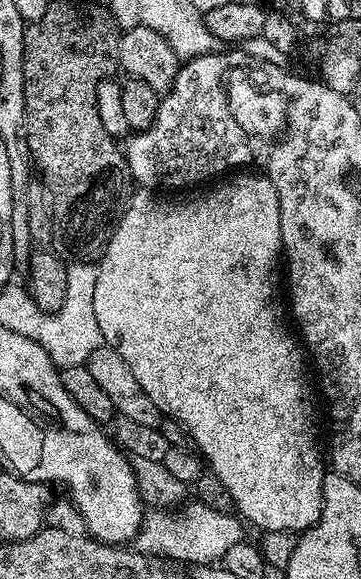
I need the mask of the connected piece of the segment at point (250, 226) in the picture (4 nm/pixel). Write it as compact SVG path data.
M237 172L237 173L234 173L234 174L233 174L233 175L235 175L235 174L237 174L237 175L235 175L235 176L234 176L234 178L233 178L233 179L231 179L231 180L230 180L230 182L221 182L221 183L219 183L219 184L218 184L218 186L213 186L213 187L211 187L211 188L210 188L210 190L201 190L201 191L199 191L199 192L198 192L198 194L191 194L191 193L195 193L195 192L185 192L185 193L182 193L182 194L181 194L181 195L180 195L180 196L182 196L182 198L164 198L164 196L166 196L166 195L165 195L165 194L164 194L164 193L161 193L161 192L154 192L154 191L153 191L153 190L152 190L152 189L144 189L144 188L141 188L141 189L138 189L138 190L137 190L137 191L136 191L136 193L134 193L134 194L133 194L133 195L132 195L132 197L130 197L130 200L129 200L129 207L127 207L127 209L126 209L126 210L125 210L125 211L124 211L124 212L123 212L123 216L122 216L122 217L121 217L121 219L120 219L120 220L119 220L119 224L118 224L118 225L117 225L117 227L116 227L116 228L115 228L115 232L114 232L114 233L113 233L113 235L112 235L112 236L111 236L111 240L110 240L110 241L109 241L109 243L108 243L108 244L107 244L107 248L106 248L106 249L105 249L105 253L104 253L104 254L102 254L102 255L101 255L101 257L100 257L100 259L99 259L99 265L98 265L98 266L97 266L97 279L96 279L96 280L95 280L95 320L99 320L99 332L100 332L100 333L101 333L101 337L102 337L102 339L103 339L103 342L104 342L104 345L107 345L107 346L111 346L111 347L113 347L113 349L114 349L114 350L117 350L117 351L118 351L118 352L119 352L119 356L123 356L123 360L127 360L127 368L131 368L131 372L135 372L135 380L139 380L139 384L140 384L140 385L142 385L142 387L143 387L143 392L147 392L147 396L151 396L151 400L152 400L152 401L153 401L153 403L154 403L154 404L155 404L155 408L156 408L156 409L157 409L157 410L159 410L159 411L161 411L161 413L162 413L162 415L164 415L164 417L167 417L167 418L173 418L173 419L174 419L174 420L175 420L175 421L177 421L177 422L178 422L178 424L179 424L179 425L180 425L180 426L181 426L181 427L183 427L183 429L184 429L184 430L185 430L185 433L186 433L186 435L188 435L188 437L189 437L189 438L190 438L190 439L191 439L191 442L194 442L194 444L193 444L193 443L192 443L192 445L193 445L193 446L194 446L194 447L196 447L196 449L197 449L197 450L198 450L198 451L199 451L199 454L200 454L200 457L201 457L201 458L202 458L202 459L204 459L204 461L205 461L205 462L206 462L206 463L207 463L207 466L208 466L208 469L209 469L209 470L210 470L210 471L211 471L211 472L212 472L212 474L214 474L214 475L215 475L215 476L219 476L219 480L223 480L223 486L224 486L224 487L225 487L225 488L227 488L227 492L231 492L231 500L232 500L232 501L233 501L233 505L234 505L234 507L235 507L235 510L236 510L236 513L237 513L237 514L238 514L238 515L240 515L240 517L241 517L241 518L242 518L242 519L244 519L244 521L245 521L245 522L246 522L246 523L248 523L248 522L247 522L247 521L249 521L249 522L250 522L250 524L251 524L251 525L253 525L253 526L258 526L258 528L259 528L259 529L258 529L258 531L261 531L261 532L264 532L264 531L266 531L266 530L292 530L292 531L294 531L294 532L304 532L304 531L306 531L306 530L308 530L308 529L309 529L309 527L310 527L310 526L314 526L314 524L315 524L315 523L316 523L316 522L317 522L317 521L318 521L318 520L319 520L319 516L320 516L320 515L321 515L321 506L322 506L322 504L324 504L324 503L325 503L325 501L324 501L324 500L323 500L323 480L324 480L324 479L325 479L325 476L326 476L326 473L327 473L327 466L326 466L326 463L325 463L325 462L324 462L324 461L323 461L323 450L322 450L322 447L321 447L321 450L320 450L320 448L319 448L319 447L317 447L317 438L316 438L316 436L315 436L315 435L313 435L313 422L312 422L312 420L311 420L311 419L309 419L309 410L308 410L308 408L307 408L307 407L305 407L305 358L306 358L306 355L305 355L305 354L304 354L304 353L303 353L303 346L302 346L302 343L301 343L301 342L300 342L300 341L298 341L298 339L297 339L297 338L296 338L296 337L295 337L295 334L294 334L294 331L293 331L293 330L292 330L292 329L291 329L291 326L290 326L290 323L289 323L289 322L288 322L288 321L287 321L287 310L286 310L286 307L285 307L285 306L284 306L284 305L283 305L283 294L282 294L282 291L281 291L281 294L280 294L280 292L279 292L279 291L277 291L277 278L276 278L276 276L275 276L275 275L273 275L273 273L275 273L275 272L276 272L276 270L277 270L277 262L278 262L278 266L279 266L279 259L280 259L280 258L281 258L281 257L282 257L282 254L283 254L283 251L282 251L282 249L281 249L281 229L280 229L280 228L279 228L279 196L278 196L278 195L277 195L277 193L276 193L276 192L275 192L275 184L274 184L274 183L273 183L273 181L272 181L272 180L270 180L270 179L269 179L269 178L268 178L268 177L267 177L267 176L266 176L266 175L265 175L265 174L264 174L264 173L261 173L261 172L254 172L254 173L255 173L255 174L243 174L243 173L247 173L247 172Z

